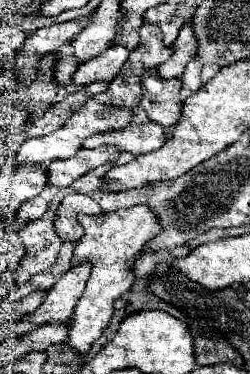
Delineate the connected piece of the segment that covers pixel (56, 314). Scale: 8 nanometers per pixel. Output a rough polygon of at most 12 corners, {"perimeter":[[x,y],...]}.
{"perimeter":[[90,265],[64,273],[44,303],[16,325],[26,335],[66,323],[82,297]]}

